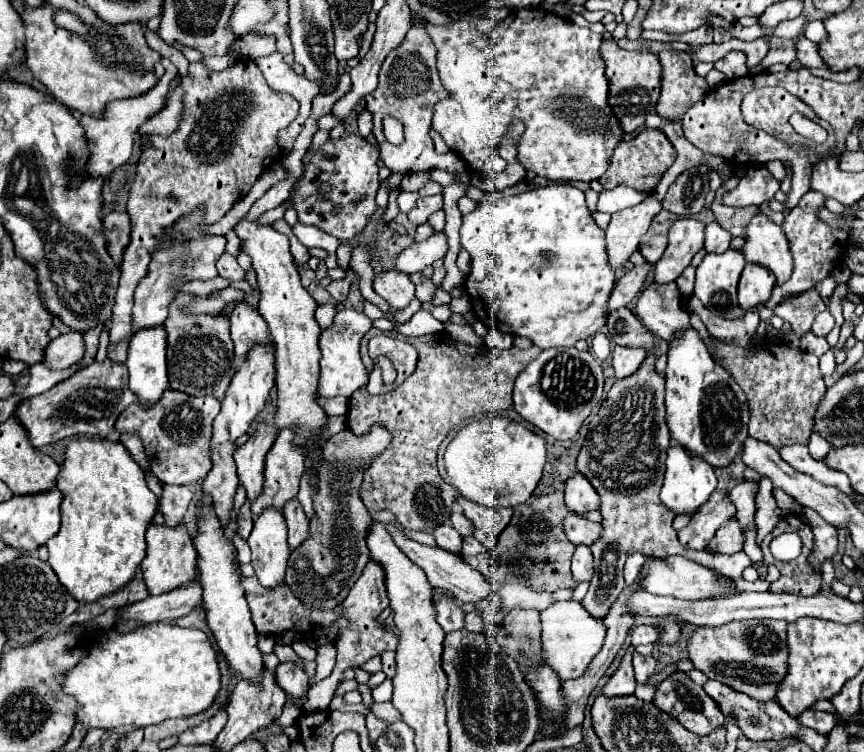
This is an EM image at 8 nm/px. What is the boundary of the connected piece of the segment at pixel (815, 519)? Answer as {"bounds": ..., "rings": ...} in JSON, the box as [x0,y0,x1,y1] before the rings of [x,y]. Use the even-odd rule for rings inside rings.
{"bounds":[801,509,837,569],"rings":[[[803,509],[801,515],[815,533],[815,549],[813,549],[809,561],[813,567],[819,569],[823,565],[823,561],[833,557],[833,553],[837,551],[837,529],[833,525],[829,525],[819,513],[813,513],[813,509]]]}

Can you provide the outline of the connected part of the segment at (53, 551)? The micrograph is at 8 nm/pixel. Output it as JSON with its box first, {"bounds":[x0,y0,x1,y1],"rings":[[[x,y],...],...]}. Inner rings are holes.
{"bounds":[47,439,157,603],"rings":[[[75,439],[67,445],[55,489],[61,491],[61,529],[47,541],[49,565],[79,601],[93,603],[125,587],[145,557],[145,531],[157,511],[157,497],[119,441]]]}

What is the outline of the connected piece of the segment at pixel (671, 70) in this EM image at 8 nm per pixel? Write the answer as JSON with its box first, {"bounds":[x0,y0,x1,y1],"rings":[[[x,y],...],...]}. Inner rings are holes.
{"bounds":[655,49,709,121],"rings":[[[673,49],[661,51],[659,63],[663,67],[663,75],[655,111],[667,121],[681,121],[689,105],[701,101],[705,93],[709,93],[709,85],[693,71],[693,61],[687,53]]]}

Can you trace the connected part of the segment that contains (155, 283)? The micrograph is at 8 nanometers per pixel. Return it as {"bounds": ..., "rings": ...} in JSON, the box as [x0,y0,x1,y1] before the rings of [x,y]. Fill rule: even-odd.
{"bounds":[133,211,225,331],"rings":[[[193,211],[187,219],[183,219],[177,227],[187,233],[185,241],[179,241],[167,249],[157,249],[157,253],[151,259],[149,273],[139,281],[135,289],[135,305],[133,305],[133,331],[141,329],[151,329],[159,327],[165,323],[169,315],[169,303],[173,301],[173,293],[177,285],[183,285],[193,279],[213,279],[217,275],[215,261],[219,259],[221,253],[225,253],[225,237],[203,237],[201,233],[207,229],[205,225],[197,227],[195,221],[201,221],[203,213]]]}

